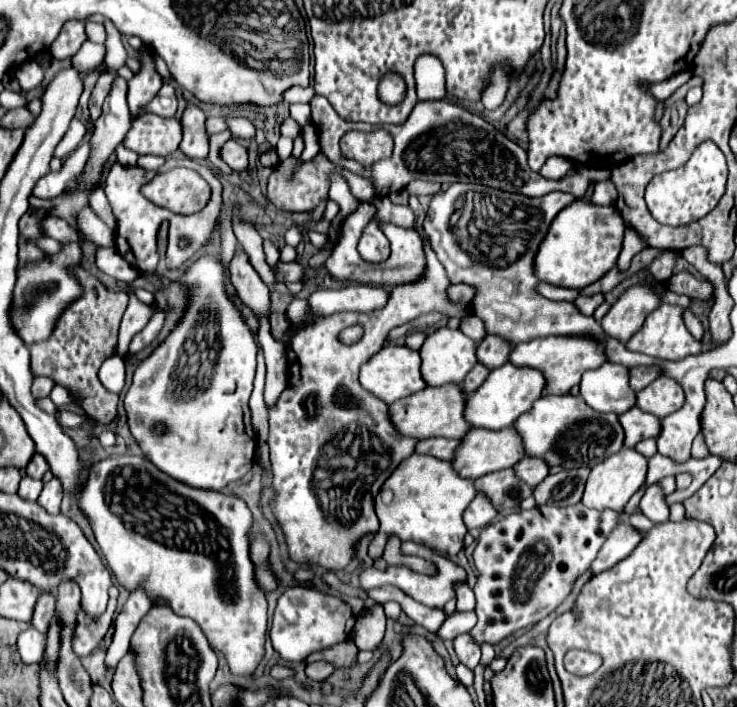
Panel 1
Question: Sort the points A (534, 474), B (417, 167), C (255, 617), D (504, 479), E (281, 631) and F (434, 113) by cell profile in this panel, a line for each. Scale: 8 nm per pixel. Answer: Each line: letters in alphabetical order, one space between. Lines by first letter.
A
B F
C
D
E

